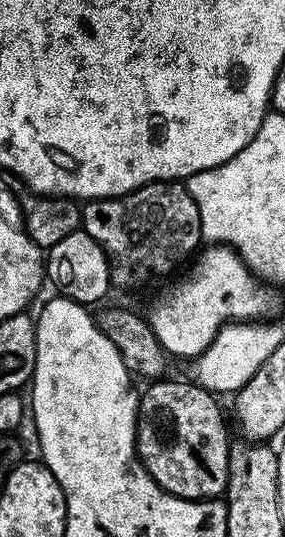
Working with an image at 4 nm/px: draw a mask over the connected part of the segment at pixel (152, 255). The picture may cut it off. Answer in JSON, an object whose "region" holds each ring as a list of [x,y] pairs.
{"region":[[[154,181],[126,196],[88,201],[81,209],[81,229],[106,253],[107,263],[111,266],[111,283],[115,287],[135,285],[138,281],[147,281],[150,277],[163,277],[166,273],[173,272],[183,260],[186,262],[200,248],[203,241],[199,208],[193,195],[189,195],[186,184],[179,181]]]}

